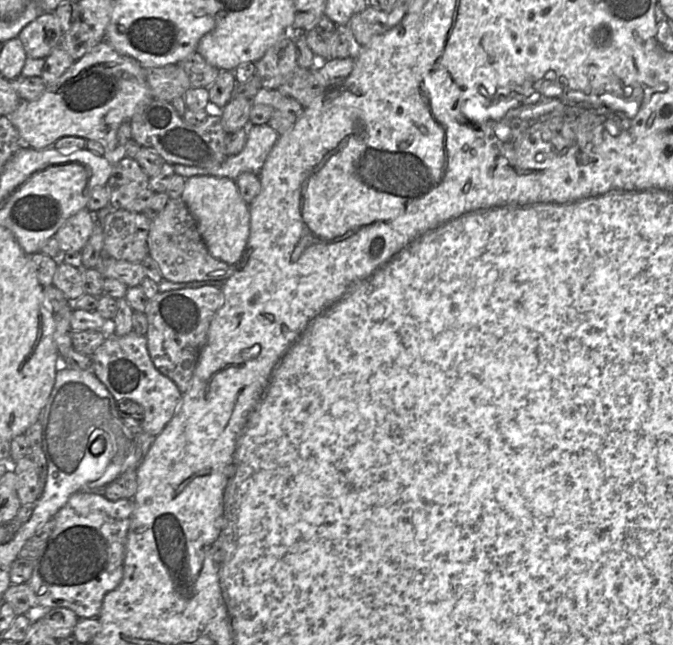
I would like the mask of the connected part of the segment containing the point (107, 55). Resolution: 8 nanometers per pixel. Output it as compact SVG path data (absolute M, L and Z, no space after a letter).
M103 40L75 61L56 81L46 85L45 91L39 98L22 101L8 118L25 146L41 150L53 146L58 139L66 136L93 139L102 142L105 148L104 156L111 158L115 164L125 157L124 147L118 146L117 143L119 126L129 121L139 107L151 98L145 68L131 57L118 53L106 40Z

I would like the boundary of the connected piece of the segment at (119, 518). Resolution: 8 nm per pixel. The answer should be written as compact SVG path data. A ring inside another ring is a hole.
M78 492L54 516L55 527L46 545L35 560L28 584L31 610L68 608L78 617L100 618L105 597L121 583L127 537L133 514L133 499L109 501L104 495Z

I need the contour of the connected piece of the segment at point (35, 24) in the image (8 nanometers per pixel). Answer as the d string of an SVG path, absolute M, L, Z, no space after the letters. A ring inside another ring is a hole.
M42 12L19 33L29 58L46 58L54 47L61 44L63 31L53 12Z

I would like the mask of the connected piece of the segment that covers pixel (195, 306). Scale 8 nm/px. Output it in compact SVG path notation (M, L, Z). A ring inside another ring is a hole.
M206 285L158 292L148 300L146 311L147 348L157 370L172 380L183 394L190 386L194 369L210 333L213 319L223 303L223 290Z

